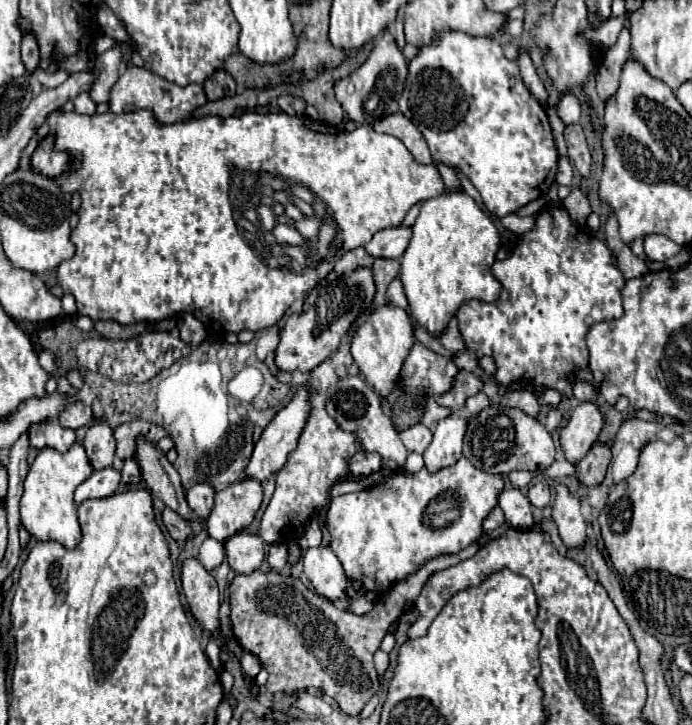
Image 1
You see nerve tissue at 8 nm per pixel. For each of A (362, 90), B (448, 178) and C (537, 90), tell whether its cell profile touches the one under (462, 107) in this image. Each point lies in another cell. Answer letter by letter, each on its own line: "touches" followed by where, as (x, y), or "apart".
A: touches (404, 86)
B: touches (444, 164)
C: touches (525, 83)

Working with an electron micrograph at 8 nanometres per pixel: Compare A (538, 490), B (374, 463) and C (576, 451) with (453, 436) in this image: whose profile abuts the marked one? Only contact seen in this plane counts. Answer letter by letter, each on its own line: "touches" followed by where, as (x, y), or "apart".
A: apart
B: apart
C: apart

